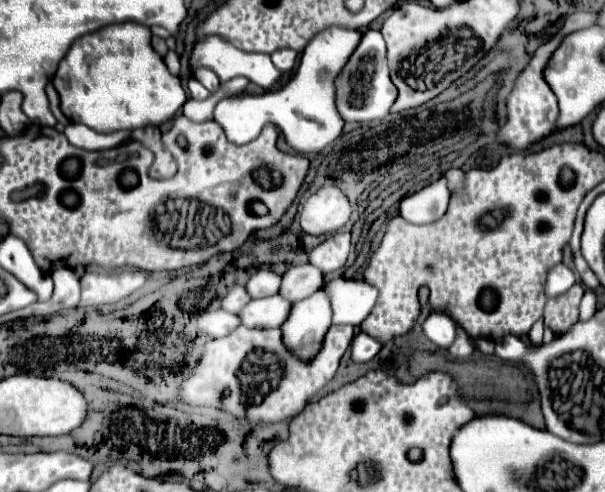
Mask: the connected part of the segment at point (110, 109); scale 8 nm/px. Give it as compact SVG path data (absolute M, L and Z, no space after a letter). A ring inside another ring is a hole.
M126 22L126 24L112 24L104 30L86 34L78 38L64 60L58 66L58 72L52 78L56 92L60 94L60 108L62 114L70 122L86 124L96 132L118 132L118 130L134 130L146 126L162 126L166 120L172 120L176 112L186 102L186 92L176 76L172 76L164 64L164 60L154 52L150 46L150 28Z

